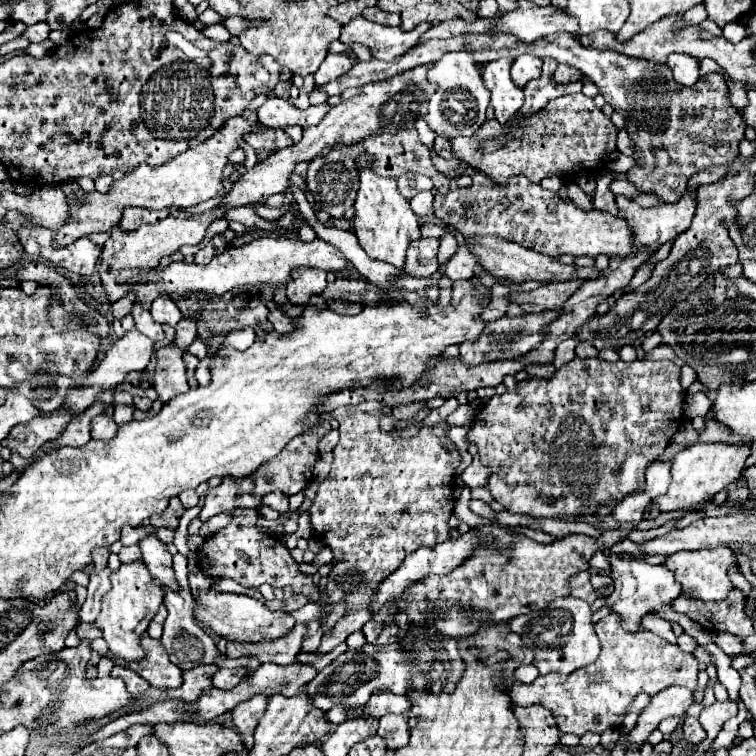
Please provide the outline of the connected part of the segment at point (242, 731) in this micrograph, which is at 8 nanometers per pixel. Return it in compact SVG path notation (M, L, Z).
M256 694L250 700L240 702L240 706L236 706L232 710L232 714L236 716L232 720L241 739L250 738L254 734L254 730L258 726L258 720L262 718L262 714L266 710L266 704L268 704L268 698L262 696L262 694Z

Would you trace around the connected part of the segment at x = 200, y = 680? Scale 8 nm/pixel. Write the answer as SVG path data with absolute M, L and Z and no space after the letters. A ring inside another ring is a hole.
M206 664L206 666L196 666L190 670L182 670L184 682L180 688L168 688L166 694L174 700L182 700L182 702L196 702L196 698L202 694L202 690L210 690L212 688L212 674L216 674L218 666L214 664Z

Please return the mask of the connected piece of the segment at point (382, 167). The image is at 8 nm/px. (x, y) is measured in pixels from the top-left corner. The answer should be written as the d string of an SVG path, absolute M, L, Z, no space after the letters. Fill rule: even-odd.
M414 128L398 130L396 134L376 134L376 136L372 136L372 138L364 138L364 140L360 140L360 142L354 144L354 146L361 146L361 151L364 151L364 147L372 147L372 149L374 149L372 169L380 176L398 178L400 174L412 170L412 172L420 172L420 174L430 176L432 182L434 182L434 188L436 188L440 194L446 194L450 188L450 180L448 180L448 176L444 176L442 172L438 172L438 170L434 168L434 164L432 164L432 156L430 156L430 150L421 143L418 132Z

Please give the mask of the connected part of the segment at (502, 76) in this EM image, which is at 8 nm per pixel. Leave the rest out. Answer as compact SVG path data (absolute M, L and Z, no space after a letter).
M508 58L482 64L482 80L484 86L492 92L490 104L500 124L504 124L510 116L514 116L524 104L524 90L512 82L510 66L512 60Z

